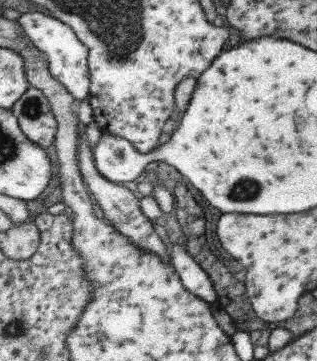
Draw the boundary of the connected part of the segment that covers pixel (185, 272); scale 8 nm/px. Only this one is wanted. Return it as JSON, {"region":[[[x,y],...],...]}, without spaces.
{"region":[[[173,244],[171,261],[175,265],[183,284],[192,293],[203,298],[204,301],[212,303],[217,300],[218,294],[214,287],[212,278],[208,272],[188,253],[185,245]]]}

